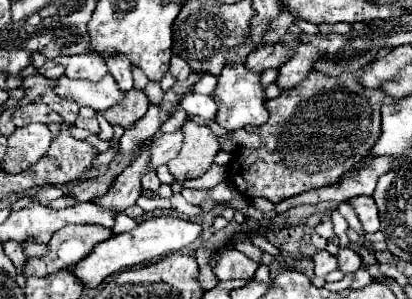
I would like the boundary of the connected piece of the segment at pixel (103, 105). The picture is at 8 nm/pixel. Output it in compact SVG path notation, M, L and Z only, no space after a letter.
M108 74L100 82L90 80L70 80L62 76L56 86L58 96L74 98L80 106L90 106L94 110L108 110L116 104L120 104L126 96L126 92L120 90L118 82Z

